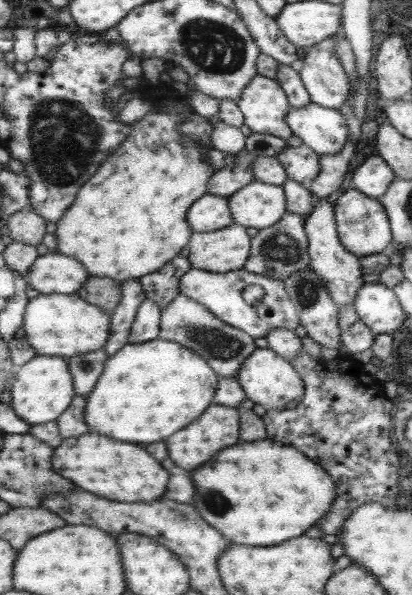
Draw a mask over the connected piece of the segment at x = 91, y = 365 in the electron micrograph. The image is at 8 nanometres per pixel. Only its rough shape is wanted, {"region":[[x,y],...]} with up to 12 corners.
{"region":[[104,349],[65,356],[76,394],[91,394],[103,373]]}

